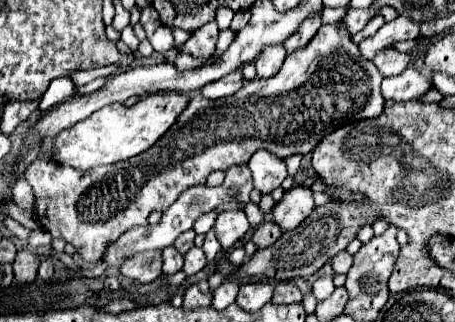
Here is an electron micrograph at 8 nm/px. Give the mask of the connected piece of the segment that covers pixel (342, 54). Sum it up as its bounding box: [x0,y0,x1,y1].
[24,23,384,263]

